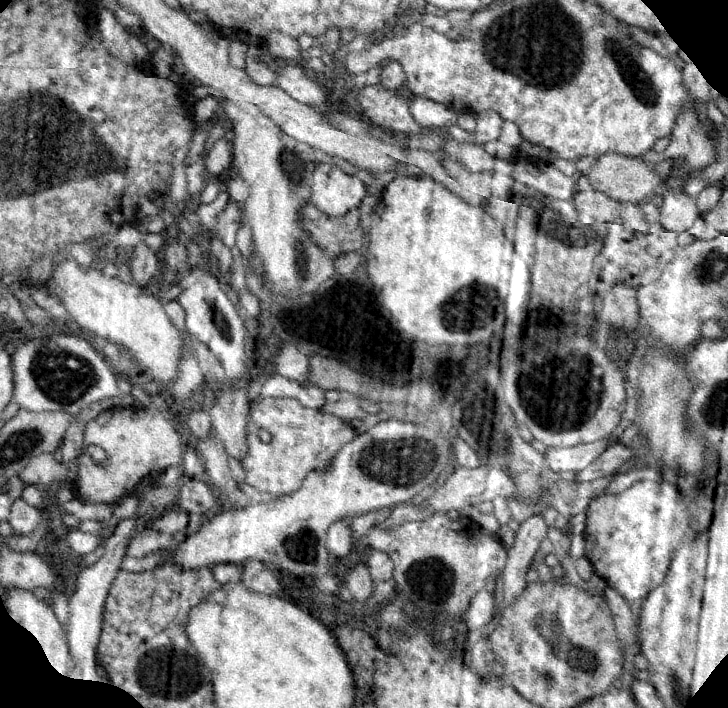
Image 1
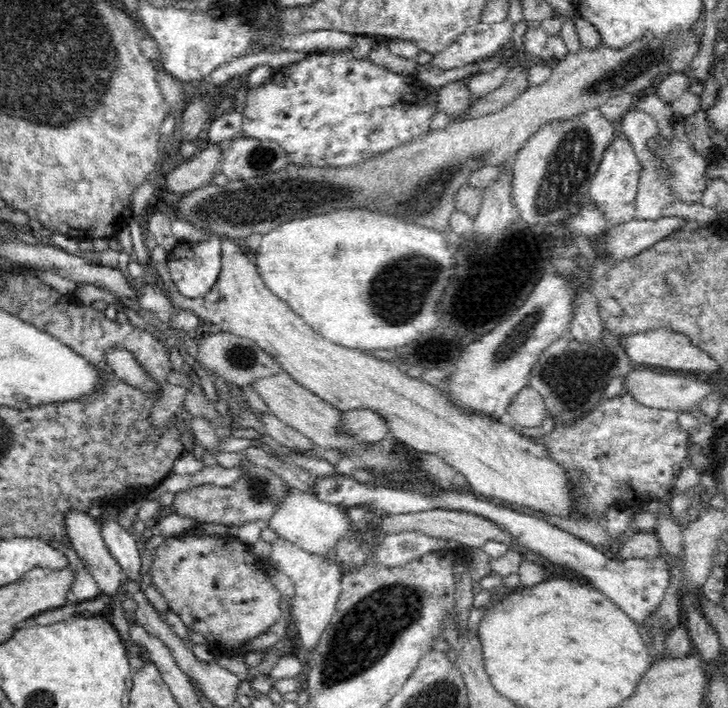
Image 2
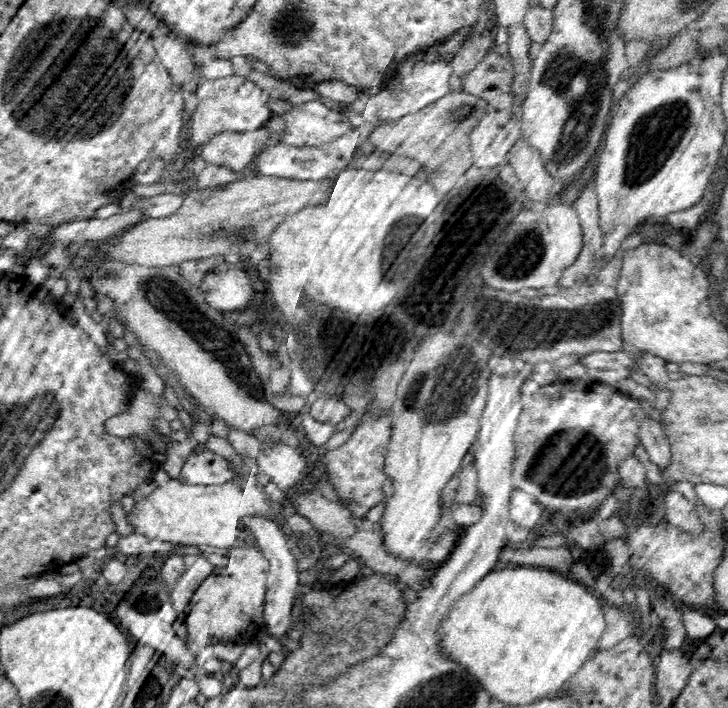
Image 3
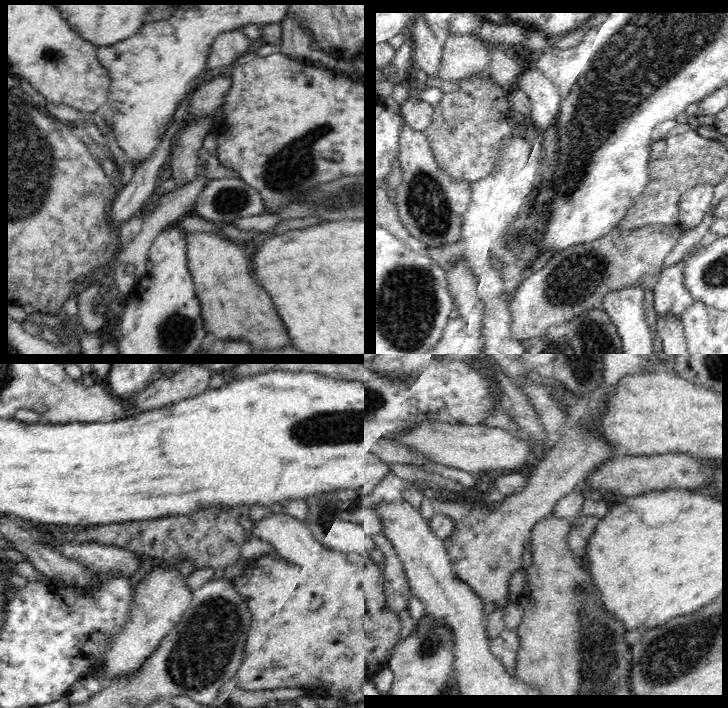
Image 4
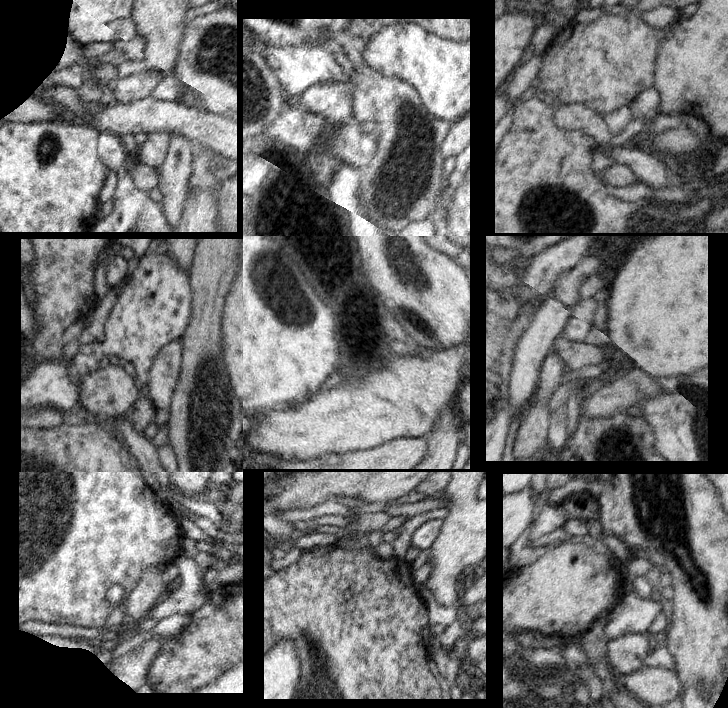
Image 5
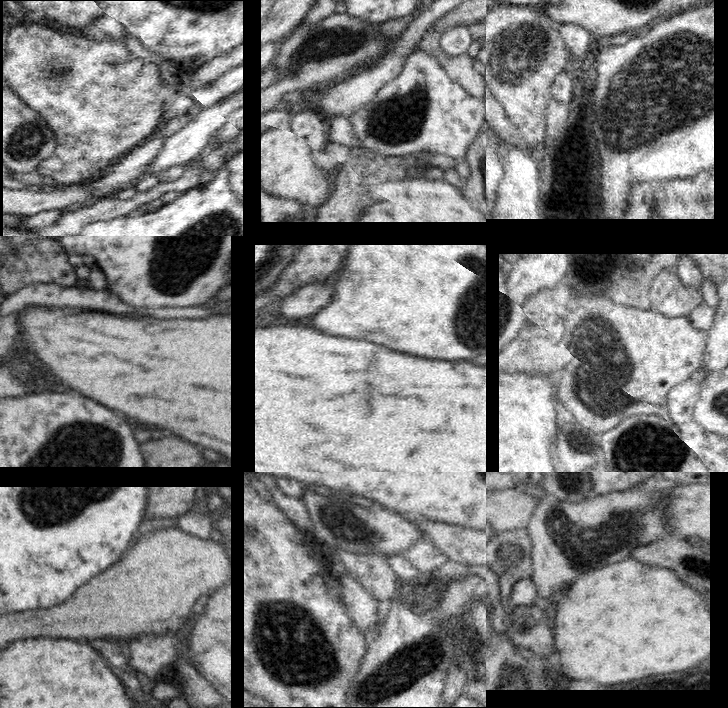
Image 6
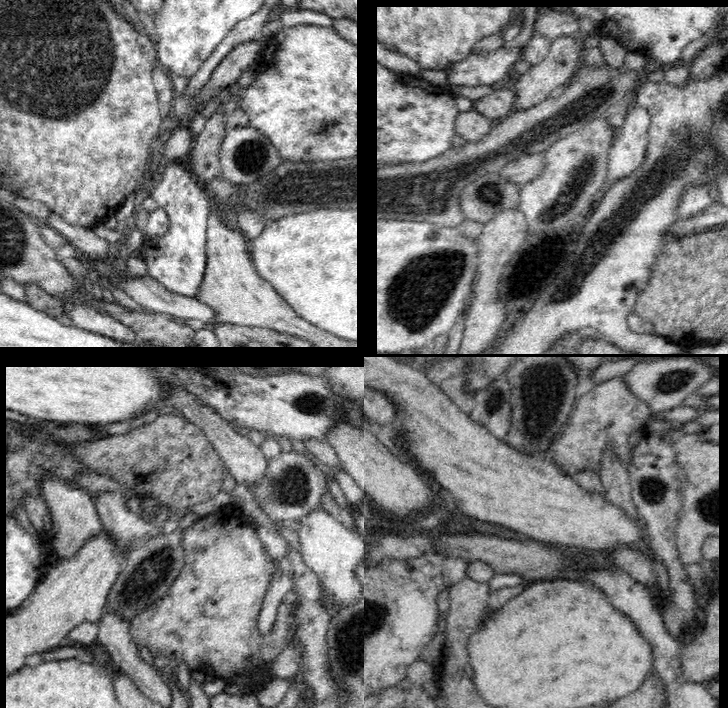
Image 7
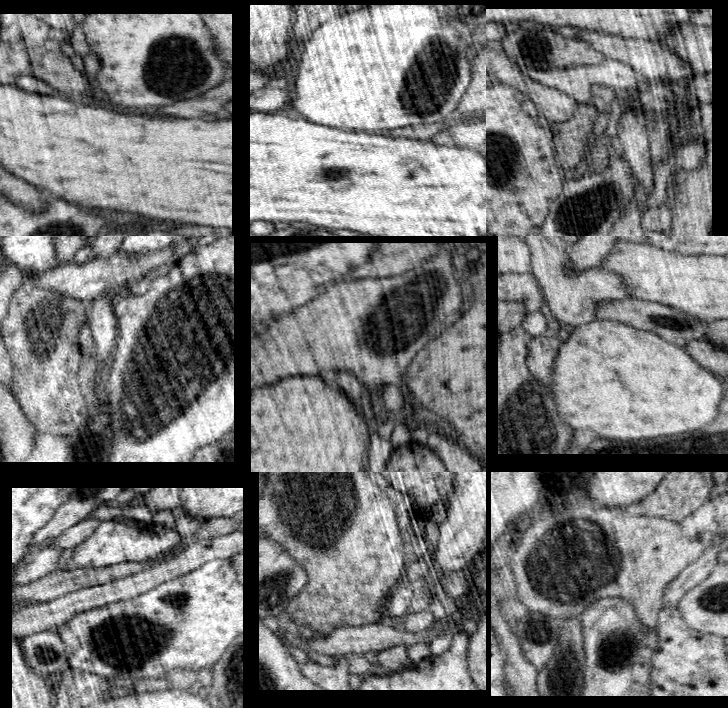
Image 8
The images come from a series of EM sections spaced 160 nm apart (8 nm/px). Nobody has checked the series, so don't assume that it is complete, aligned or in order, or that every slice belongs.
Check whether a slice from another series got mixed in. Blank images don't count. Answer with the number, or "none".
none

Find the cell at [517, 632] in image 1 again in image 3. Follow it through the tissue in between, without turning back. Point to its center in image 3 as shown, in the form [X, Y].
[723, 433]

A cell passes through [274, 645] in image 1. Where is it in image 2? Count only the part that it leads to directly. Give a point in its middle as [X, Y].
[568, 649]

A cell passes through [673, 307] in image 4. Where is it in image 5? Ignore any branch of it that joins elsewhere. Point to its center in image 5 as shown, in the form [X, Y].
[540, 198]

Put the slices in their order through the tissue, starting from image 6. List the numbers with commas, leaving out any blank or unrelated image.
6, 8, 4, 7, 2, 5, 3, 1

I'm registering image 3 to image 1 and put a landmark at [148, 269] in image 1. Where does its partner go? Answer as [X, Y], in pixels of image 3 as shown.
[131, 469]

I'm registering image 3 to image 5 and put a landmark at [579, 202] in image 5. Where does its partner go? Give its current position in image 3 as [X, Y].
[603, 475]

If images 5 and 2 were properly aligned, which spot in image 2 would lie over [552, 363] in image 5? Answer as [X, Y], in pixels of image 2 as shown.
[442, 522]

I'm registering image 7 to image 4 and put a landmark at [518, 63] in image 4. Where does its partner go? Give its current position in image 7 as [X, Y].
[621, 79]

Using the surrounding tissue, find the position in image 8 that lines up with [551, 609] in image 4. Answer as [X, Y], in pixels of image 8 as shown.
[694, 222]

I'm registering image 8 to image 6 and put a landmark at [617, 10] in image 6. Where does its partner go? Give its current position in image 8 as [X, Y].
[137, 262]

